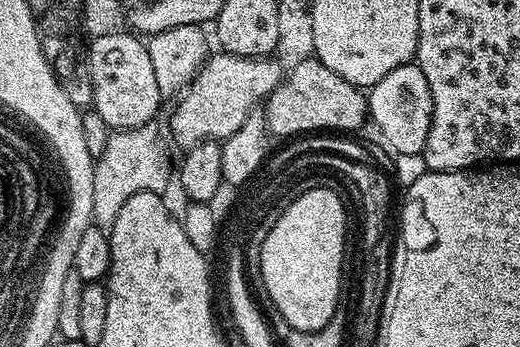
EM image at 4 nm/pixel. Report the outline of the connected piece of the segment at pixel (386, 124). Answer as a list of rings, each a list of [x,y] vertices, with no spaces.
[[[416,63],[403,64],[391,70],[367,94],[368,115],[396,155],[422,152],[432,125],[433,98],[425,74]]]

